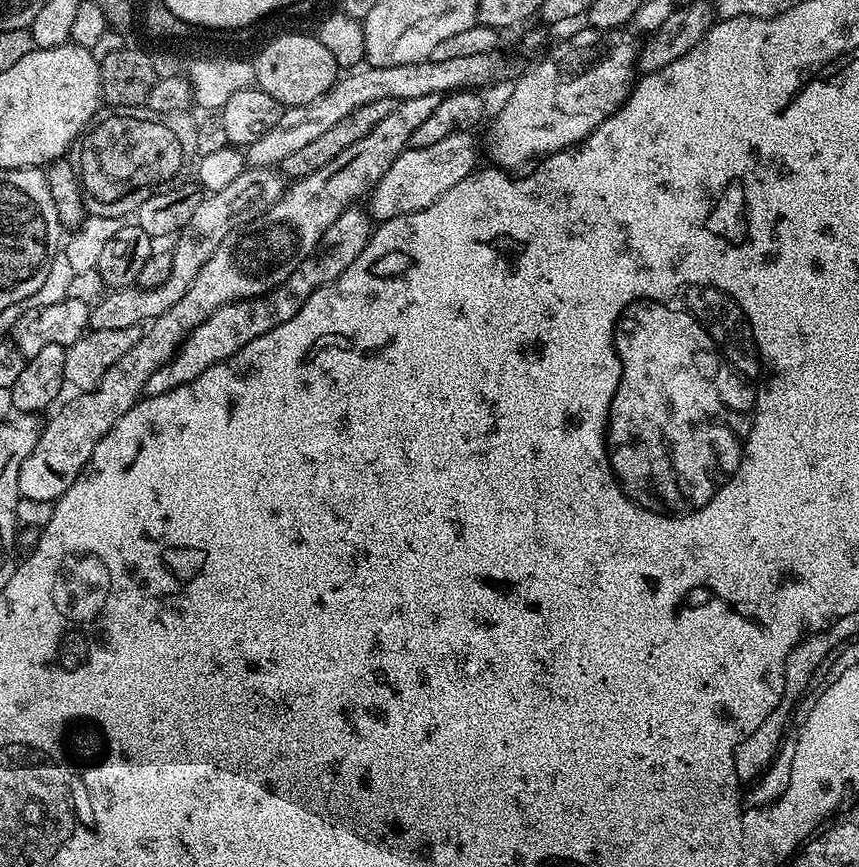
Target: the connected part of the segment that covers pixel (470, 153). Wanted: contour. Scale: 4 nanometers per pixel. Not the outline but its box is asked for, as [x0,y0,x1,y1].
[370,132,477,222]

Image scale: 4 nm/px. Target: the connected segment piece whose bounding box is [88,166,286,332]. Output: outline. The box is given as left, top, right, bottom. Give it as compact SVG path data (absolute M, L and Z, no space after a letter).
M248 166L245 167L242 174L238 174L238 178L234 178L234 182L230 182L230 186L217 192L208 192L198 202L198 210L194 210L194 215L190 217L190 222L186 222L183 232L175 237L174 247L171 249L173 270L170 272L170 278L156 289L133 286L105 291L102 299L97 304L91 305L88 314L89 329L97 332L98 330L140 328L158 319L162 314L166 314L166 310L170 310L170 306L174 306L174 302L179 302L186 295L186 290L190 290L190 284L194 282L194 278L198 278L198 270L202 270L202 266L206 266L206 262L210 262L214 250L218 250L218 246L227 236L233 235L237 228L255 220L261 213L267 212L270 206L279 203L283 199L286 191L285 182L285 177L276 168L253 168Z

